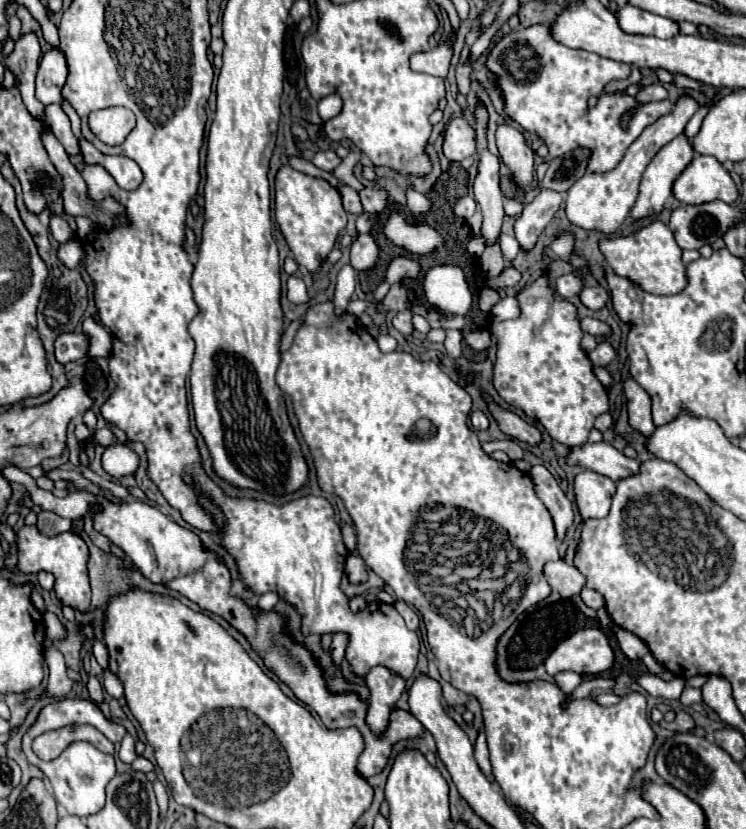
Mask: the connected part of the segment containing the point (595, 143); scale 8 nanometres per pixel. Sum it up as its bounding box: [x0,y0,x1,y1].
[488,25,672,173]

